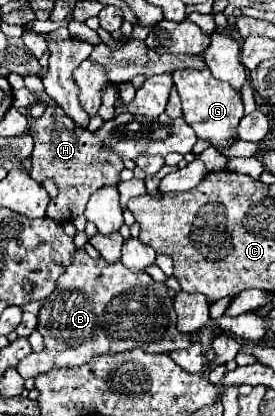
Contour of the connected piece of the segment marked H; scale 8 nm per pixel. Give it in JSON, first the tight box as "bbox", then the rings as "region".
{"bbox":[29,106,123,222],"region":[[[47,106],[43,116],[31,122],[29,134],[35,140],[33,168],[29,172],[31,178],[37,180],[39,184],[45,178],[51,178],[59,188],[59,196],[51,200],[47,206],[49,218],[55,218],[57,222],[73,220],[75,216],[83,214],[87,200],[95,190],[109,184],[117,186],[121,182],[119,180],[119,172],[123,170],[121,158],[117,154],[111,154],[111,150],[101,148],[101,142],[97,142],[95,134],[77,128],[75,122],[57,106]]]}

